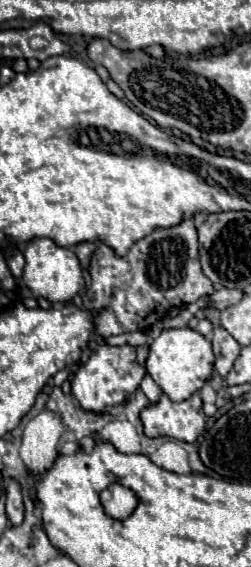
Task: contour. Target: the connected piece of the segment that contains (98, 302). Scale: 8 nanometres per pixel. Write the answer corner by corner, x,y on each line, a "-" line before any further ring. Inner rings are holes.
192,217
182,219
176,227
162,229
162,235
146,235
136,241
124,257
118,257
112,247
98,241
88,271
92,285
82,299
86,309
100,311
94,328
103,339
128,331
146,333
146,329
160,321
172,307
196,303
202,295
212,295
214,291
212,281
200,271
198,233

